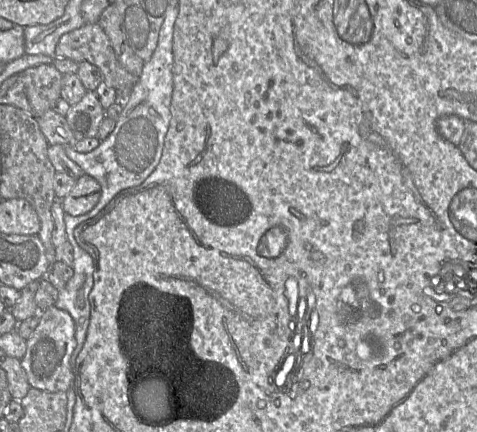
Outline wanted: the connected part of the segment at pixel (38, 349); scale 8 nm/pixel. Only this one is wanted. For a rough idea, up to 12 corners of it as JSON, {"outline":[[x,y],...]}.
{"outline":[[51,306],[20,360],[29,385],[73,388],[75,323]]}

